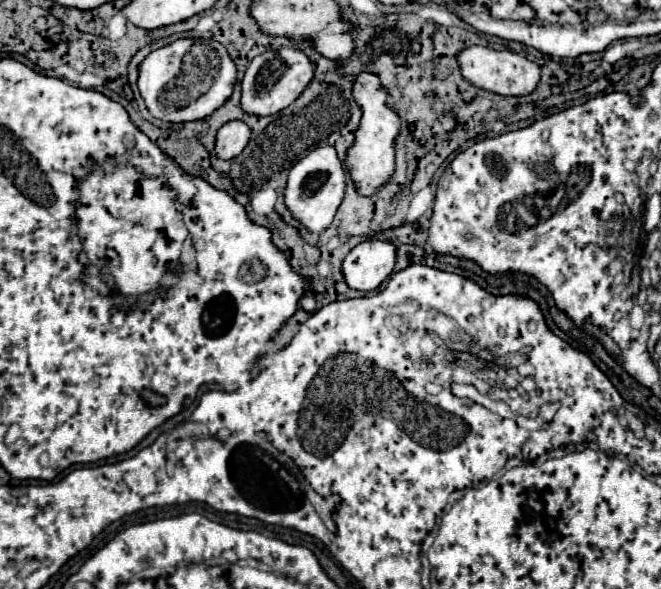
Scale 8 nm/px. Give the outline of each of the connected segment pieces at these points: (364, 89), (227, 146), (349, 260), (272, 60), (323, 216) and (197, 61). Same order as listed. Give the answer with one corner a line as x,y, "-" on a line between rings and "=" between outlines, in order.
362,73
354,83
354,97
362,105
362,123
356,133
354,145
346,153
346,165
350,167
352,181
362,195
372,195
384,185
394,171
394,137
400,131
400,117
386,107
386,91
378,85
378,77
=
228,121
216,135
216,153
222,159
234,159
244,151
252,129
244,121
=
368,239
356,245
344,259
344,279
352,289
376,289
396,265
396,243
=
280,47
270,49
258,57
252,59
248,71
242,79
242,109
254,115
274,115
288,105
292,105
302,91
312,83
316,73
316,65
308,59
308,55
300,49
292,47
=
322,145
310,151
288,175
288,187
286,187
286,205
292,211
292,215
308,227
310,233
324,231
340,207
344,199
346,189
346,171
342,167
342,161
338,159
338,153
332,145
=
178,39
144,59
138,87
154,117
168,123
184,123
208,117
222,107
232,95
236,81
236,65
222,43
212,39

